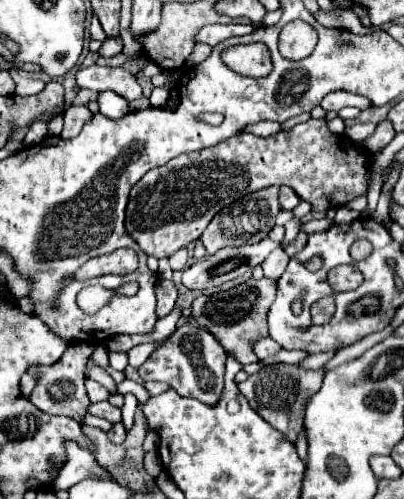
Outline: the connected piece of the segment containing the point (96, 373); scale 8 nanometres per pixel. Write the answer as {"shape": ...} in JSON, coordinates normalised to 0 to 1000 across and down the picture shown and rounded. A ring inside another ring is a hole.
{"shape":[[[228,735],[223,747],[218,747],[218,756],[233,760],[233,764],[243,764],[243,768],[252,768],[277,792],[292,788],[292,784],[287,784],[287,768],[282,768],[282,760],[277,760],[257,739],[248,739],[248,735]]]}

